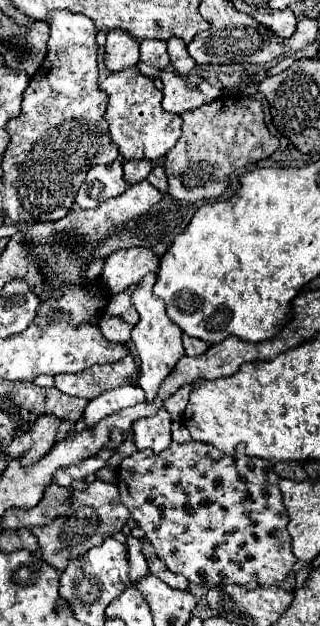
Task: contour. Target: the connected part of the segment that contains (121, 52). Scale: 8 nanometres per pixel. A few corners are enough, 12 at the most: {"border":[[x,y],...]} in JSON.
{"border":[[109,31],[105,67],[115,73],[137,65],[139,41]]}

